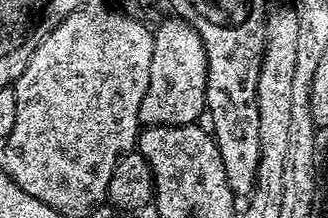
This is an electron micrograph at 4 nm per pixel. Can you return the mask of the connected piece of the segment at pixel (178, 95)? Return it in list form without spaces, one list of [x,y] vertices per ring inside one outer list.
[[[170,16],[159,27],[154,27],[153,60],[149,60],[149,88],[145,88],[145,100],[141,100],[139,121],[149,126],[189,126],[204,117],[207,104],[207,57],[201,38],[184,18]]]

